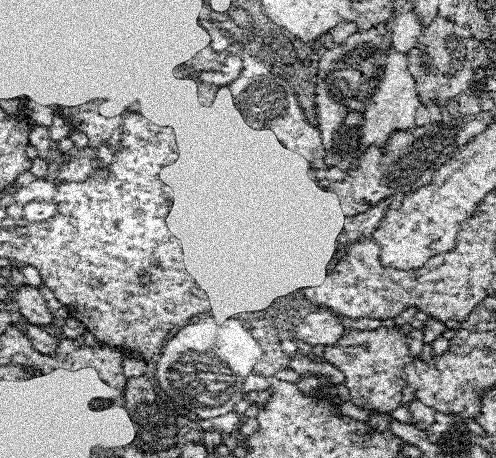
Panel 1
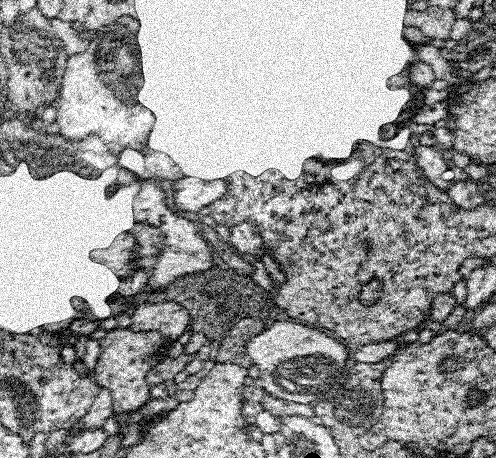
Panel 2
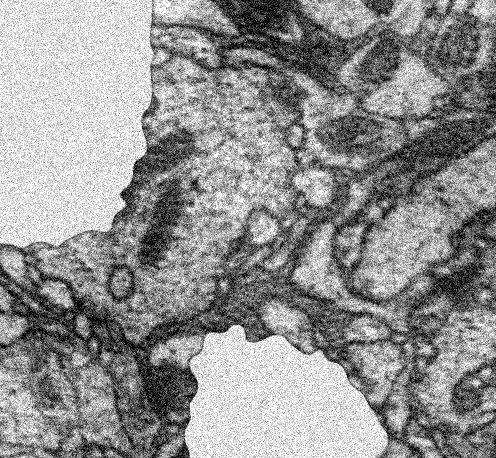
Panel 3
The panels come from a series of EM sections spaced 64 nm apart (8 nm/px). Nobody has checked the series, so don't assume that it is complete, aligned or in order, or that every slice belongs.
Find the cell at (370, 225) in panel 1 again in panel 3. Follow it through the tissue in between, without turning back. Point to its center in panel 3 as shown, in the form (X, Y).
(347, 247)

